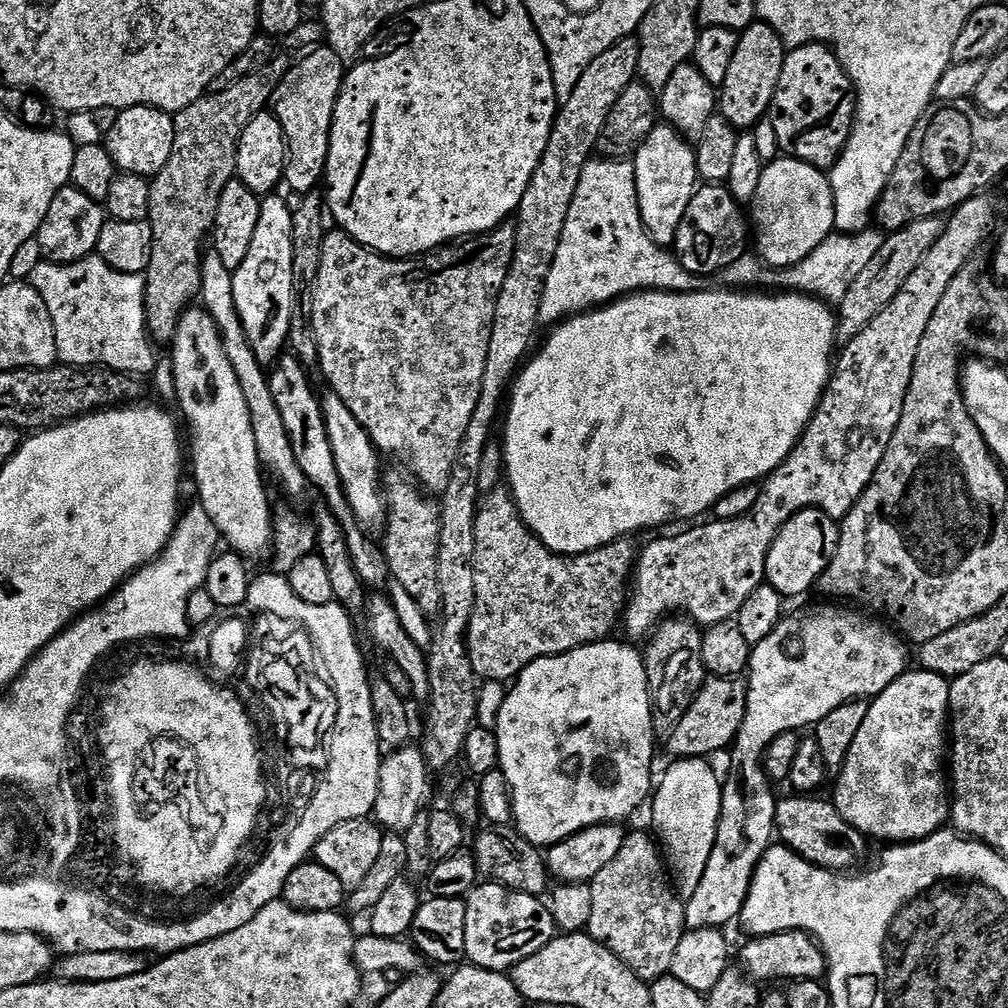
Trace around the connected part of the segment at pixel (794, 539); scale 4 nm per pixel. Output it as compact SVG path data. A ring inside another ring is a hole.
M807 508L794 514L794 518L778 530L774 546L770 546L770 554L766 554L766 578L767 587L779 597L781 604L795 606L811 601L815 597L812 595L827 585L824 572L834 558L839 541L839 523L817 508Z

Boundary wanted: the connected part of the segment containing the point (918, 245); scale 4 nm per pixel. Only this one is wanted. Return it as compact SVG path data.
M939 216L922 218L910 226L899 228L885 239L882 250L874 254L870 266L866 266L866 270L858 274L854 286L846 290L846 298L838 302L836 335L841 345L849 344L855 336L862 334L862 330L866 330L866 326L870 326L870 322L874 322L874 318L878 318L878 314L882 314L882 310L890 306L894 294L898 294L898 290L906 286L906 278L910 278L914 270L918 270L918 262L922 262L922 258L930 254L930 246L938 242L938 238L944 233L945 225L945 221Z

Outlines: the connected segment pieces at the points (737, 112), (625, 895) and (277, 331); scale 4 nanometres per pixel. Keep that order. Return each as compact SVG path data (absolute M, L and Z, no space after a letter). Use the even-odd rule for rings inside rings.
M757 22L739 33L738 50L730 62L726 82L718 88L718 112L737 130L752 130L769 115L772 99L782 78L786 55L784 39L768 24Z
M640 836L624 838L614 858L606 862L602 874L598 874L598 878L594 878L591 886L587 887L586 891L591 900L590 926L586 938L596 948L610 954L636 978L644 981L645 985L652 986L667 977L670 962L678 950L682 939L680 935L682 912L681 909L676 909L677 901L662 875L662 861L657 849L647 839L645 840Z
M269 194L260 201L258 230L250 242L250 254L238 271L232 273L232 297L242 330L256 359L272 366L281 359L288 335L292 332L292 315L296 312L296 250L292 241L292 214L280 194Z

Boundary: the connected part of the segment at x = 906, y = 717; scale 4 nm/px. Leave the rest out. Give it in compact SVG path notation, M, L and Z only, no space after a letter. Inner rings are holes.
M913 674L911 676L907 676L902 682L898 682L898 686L894 686L894 690L886 690L886 694L882 694L882 698L878 698L877 700L874 700L871 702L870 707L866 711L866 722L862 726L862 734L858 734L858 742L854 742L854 750L850 754L850 762L846 766L846 774L842 778L842 782L840 783L840 788L836 792L835 797L834 797L834 807L836 809L836 813L841 816L843 820L846 821L848 824L849 828L855 830L857 833L863 834L863 832L873 832L874 835L873 837L876 838L915 838L939 825L941 823L940 820L943 818L944 815L947 814L949 815L950 812L950 800L948 797L948 800L946 797L944 797L944 775L947 774L949 775L950 772L950 752L949 749L946 747L946 740L944 744L944 732L946 736L946 725L949 723L950 720L950 713L948 710L948 690L949 690L949 685L945 683L945 681L941 680L940 677L938 676L930 676L927 674Z

